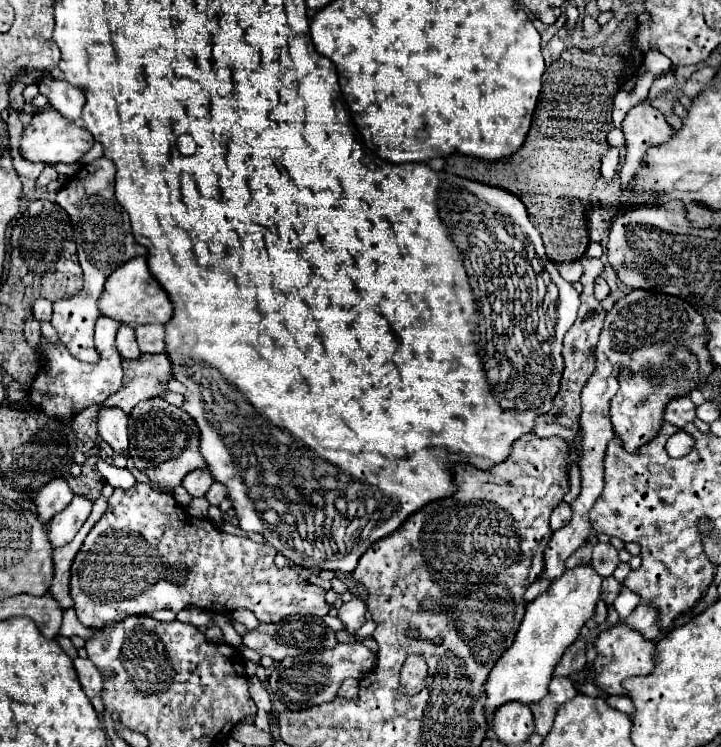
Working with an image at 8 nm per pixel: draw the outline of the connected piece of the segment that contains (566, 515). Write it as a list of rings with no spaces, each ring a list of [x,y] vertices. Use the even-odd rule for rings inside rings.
[[[559,503],[559,505],[555,507],[555,511],[551,513],[551,521],[549,521],[551,531],[557,531],[557,529],[561,529],[563,525],[567,525],[567,521],[571,519],[571,515],[573,515],[571,507],[569,507],[567,503]]]

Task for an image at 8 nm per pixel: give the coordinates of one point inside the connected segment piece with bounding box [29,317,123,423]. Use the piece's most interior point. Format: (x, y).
(63, 386)

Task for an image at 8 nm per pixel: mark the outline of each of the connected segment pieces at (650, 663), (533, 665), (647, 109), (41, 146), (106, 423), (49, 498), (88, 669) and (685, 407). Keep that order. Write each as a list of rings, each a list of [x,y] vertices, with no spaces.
[[[615,625],[607,631],[603,631],[597,641],[595,641],[595,649],[597,649],[597,659],[593,663],[593,671],[595,671],[595,685],[607,693],[607,695],[623,695],[623,687],[621,681],[631,677],[631,675],[649,675],[655,667],[655,643],[645,641],[637,631],[629,629],[627,625]]]
[[[591,565],[573,567],[567,569],[559,579],[553,579],[551,587],[527,605],[513,645],[499,657],[485,681],[485,713],[489,725],[501,705],[511,701],[533,705],[547,695],[547,685],[553,677],[559,657],[579,637],[585,621],[593,617],[601,581],[603,579],[593,571]]]
[[[647,101],[631,107],[623,119],[625,125],[625,143],[627,143],[627,161],[621,169],[621,191],[629,191],[635,169],[641,165],[639,159],[647,153],[649,147],[669,141],[673,127],[665,121],[663,113],[651,107]]]
[[[47,107],[47,109],[35,113],[31,117],[29,125],[23,129],[19,151],[21,151],[21,157],[31,163],[47,163],[47,165],[77,163],[93,147],[93,143],[95,143],[95,139],[91,137],[91,133],[87,129],[67,121],[55,109]]]
[[[119,409],[99,411],[99,435],[101,439],[119,455],[127,457],[129,437],[127,437],[127,415]]]
[[[51,479],[35,497],[35,507],[37,507],[37,519],[45,525],[55,517],[59,511],[63,511],[73,499],[73,493],[67,485],[67,479]]]
[[[77,657],[73,661],[75,665],[75,671],[77,671],[77,677],[79,677],[79,683],[87,695],[87,699],[91,701],[93,709],[97,711],[97,715],[101,715],[105,709],[103,709],[103,701],[101,701],[101,685],[103,685],[103,675],[99,673],[99,669],[91,663],[91,659],[81,659]]]
[[[679,397],[677,401],[671,401],[665,413],[665,421],[683,427],[695,419],[695,405],[689,397]]]

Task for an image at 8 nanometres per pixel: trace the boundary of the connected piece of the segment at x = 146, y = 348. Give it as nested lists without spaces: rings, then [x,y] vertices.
[[[137,325],[135,327],[135,339],[139,343],[141,353],[163,353],[165,341],[163,341],[163,325]]]

